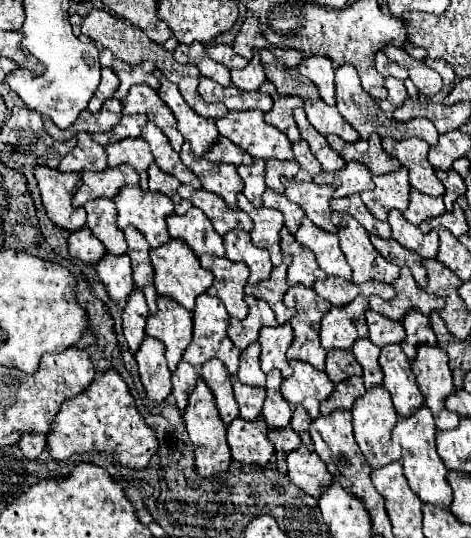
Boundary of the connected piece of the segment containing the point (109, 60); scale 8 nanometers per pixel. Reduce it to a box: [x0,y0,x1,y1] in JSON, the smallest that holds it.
[99,48,159,100]

